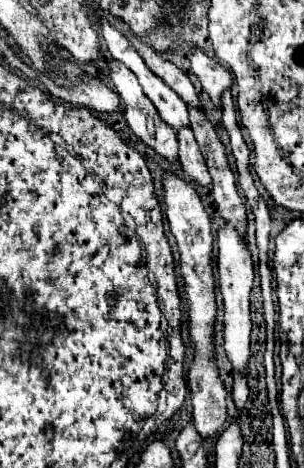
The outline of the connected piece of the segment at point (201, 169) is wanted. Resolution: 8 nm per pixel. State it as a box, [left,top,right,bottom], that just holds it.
[177,129,211,185]

